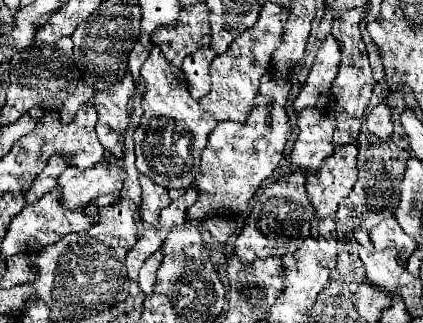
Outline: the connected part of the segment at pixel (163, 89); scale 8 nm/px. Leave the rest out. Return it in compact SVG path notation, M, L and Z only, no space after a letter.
M154 45L148 61L142 65L142 79L146 91L142 95L142 119L134 131L136 167L142 175L166 189L188 189L200 167L200 153L208 143L210 131L216 127L216 119L202 111L198 101L192 99L182 71L166 61L162 51Z

